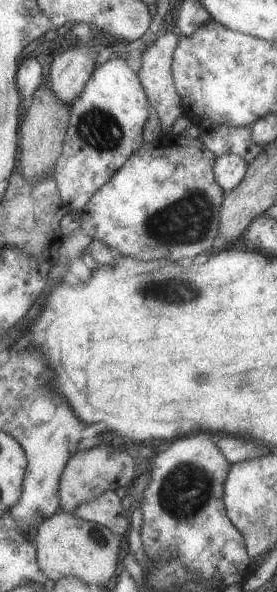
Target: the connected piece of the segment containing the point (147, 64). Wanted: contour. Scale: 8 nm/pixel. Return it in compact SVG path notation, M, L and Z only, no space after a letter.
M167 32L164 35L158 35L150 46L146 46L139 53L141 65L139 66L138 74L141 76L141 81L149 96L151 106L159 114L164 135L172 134L174 122L183 115L183 98L178 92L173 71L174 55L180 42L180 34Z

